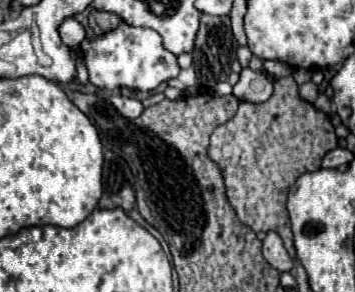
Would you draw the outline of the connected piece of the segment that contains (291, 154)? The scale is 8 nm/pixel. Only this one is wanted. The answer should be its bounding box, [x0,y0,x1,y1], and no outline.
[208,75,338,261]

